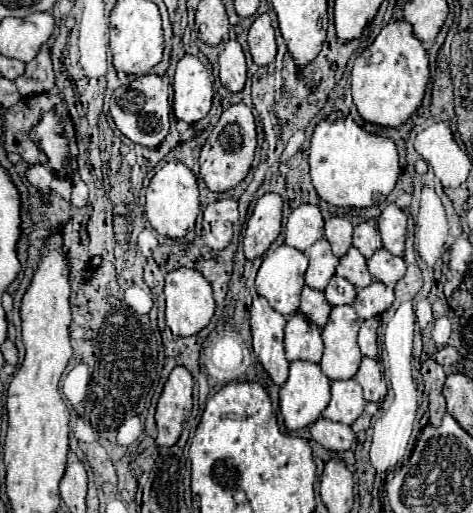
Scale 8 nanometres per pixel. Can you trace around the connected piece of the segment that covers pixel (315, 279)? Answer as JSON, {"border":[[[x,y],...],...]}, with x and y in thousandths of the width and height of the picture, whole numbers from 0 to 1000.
{"border":[[[687,464],[670,468],[658,483],[649,483],[645,499],[653,503],[653,522],[645,530],[645,554],[666,565],[683,565],[696,554],[700,538],[708,534],[717,503],[700,491],[700,480]]]}

